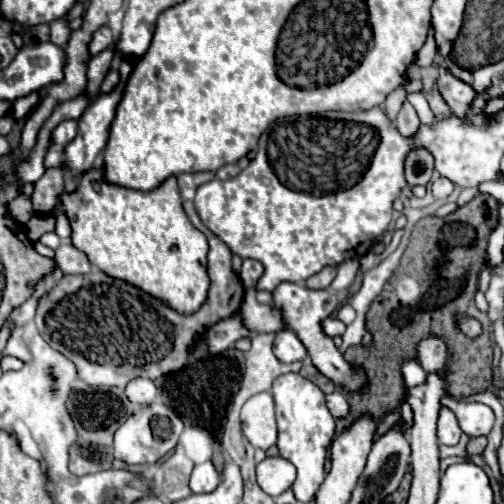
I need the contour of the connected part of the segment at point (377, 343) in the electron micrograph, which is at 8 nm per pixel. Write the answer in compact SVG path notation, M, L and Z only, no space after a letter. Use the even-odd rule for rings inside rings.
M478 195L448 217L424 217L418 221L388 287L368 309L366 329L372 333L372 345L368 347L360 343L344 353L344 359L352 363L352 367L360 367L364 371L366 383L360 391L344 391L344 397L350 403L350 413L344 419L336 419L336 436L362 413L370 413L376 421L380 421L386 409L400 407L406 397L400 363L408 357L416 357L416 345L428 333L440 335L450 347L452 359L448 367L448 393L452 397L486 389L492 377L490 325L488 315L476 307L474 293L478 273L486 265L488 235L498 223L498 207L500 203L490 195ZM458 315L478 319L482 323L482 335L474 339L466 337L458 327Z

